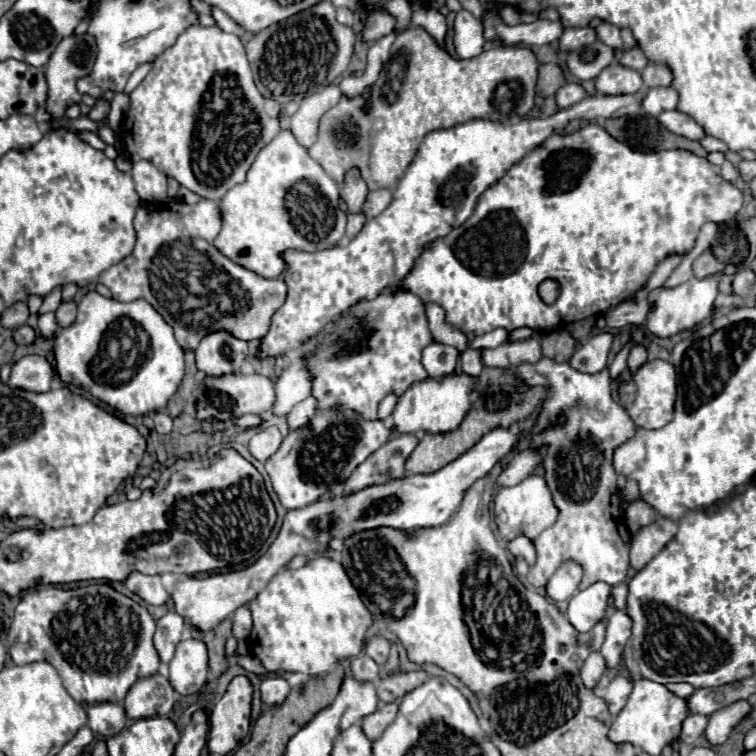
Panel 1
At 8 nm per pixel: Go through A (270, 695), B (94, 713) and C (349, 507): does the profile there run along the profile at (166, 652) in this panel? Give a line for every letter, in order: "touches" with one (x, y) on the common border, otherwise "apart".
A: apart
B: apart
C: touches (181, 616)

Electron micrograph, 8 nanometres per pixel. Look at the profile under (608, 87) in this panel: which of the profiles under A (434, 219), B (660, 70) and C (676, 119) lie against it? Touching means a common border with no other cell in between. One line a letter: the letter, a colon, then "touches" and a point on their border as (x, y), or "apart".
A: touches (619, 94)
B: touches (642, 80)
C: apart

